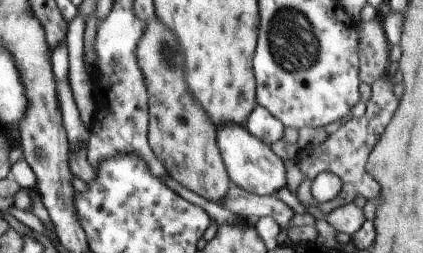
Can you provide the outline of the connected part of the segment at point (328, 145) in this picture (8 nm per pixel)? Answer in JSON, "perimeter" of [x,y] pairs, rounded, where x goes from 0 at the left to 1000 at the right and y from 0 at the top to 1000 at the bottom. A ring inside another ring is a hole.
{"perimeter":[[[920,292],[894,304],[875,336],[875,383],[865,403],[865,439],[853,462],[837,470],[825,458],[823,478],[799,502],[799,514],[790,526],[775,530],[757,573],[704,593],[695,636],[697,652],[709,664],[714,692],[719,692],[719,711],[709,719],[700,747],[700,783],[709,806],[749,818],[757,838],[771,850],[785,826],[830,802],[844,779],[858,779],[865,791],[894,779],[894,731],[865,676],[865,628],[894,561],[898,534],[903,534],[913,486],[922,478],[931,431],[936,431],[936,391],[927,375],[927,336]],[[761,680],[794,692],[806,719],[799,771],[785,794],[771,794],[771,802],[745,794],[733,759],[740,711],[747,692]]]}

